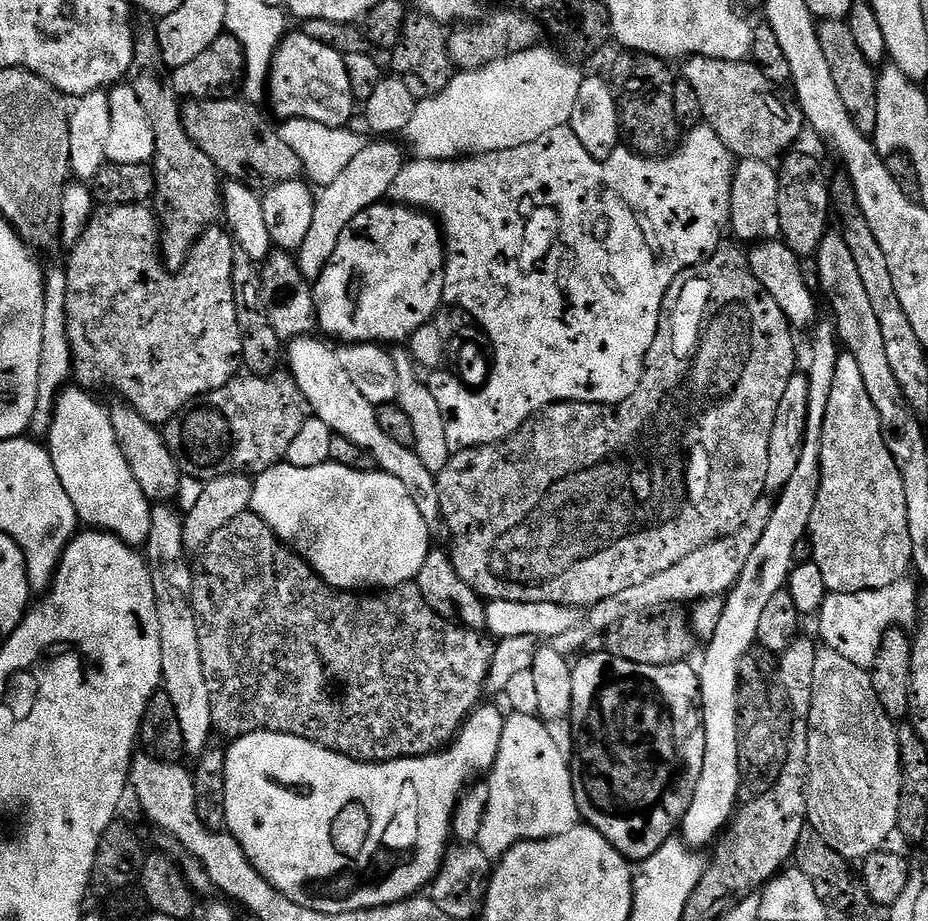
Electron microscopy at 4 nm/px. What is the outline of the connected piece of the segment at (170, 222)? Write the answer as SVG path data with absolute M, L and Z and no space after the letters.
M140 24L136 30L134 62L126 77L138 94L142 110L154 130L154 150L150 165L156 175L154 211L162 229L162 259L169 273L177 273L187 261L195 242L222 216L222 176L214 162L186 134L182 122L181 97L172 85L172 74L164 65L162 46L158 46L155 27Z

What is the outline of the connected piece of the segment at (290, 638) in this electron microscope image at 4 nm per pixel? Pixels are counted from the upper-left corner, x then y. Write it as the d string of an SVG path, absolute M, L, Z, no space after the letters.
M249 510L242 513L238 518L234 518L234 522L230 522L230 526L222 526L222 530L218 530L214 534L214 538L210 538L210 542L199 553L200 568L195 573L196 581L194 582L194 610L198 618L198 638L202 646L202 666L206 670L206 682L210 686L210 706L212 707L212 727L217 733L220 732L227 738L235 738L245 736L251 732L281 732L282 734L290 734L298 738L306 738L310 742L314 742L323 748L329 748L335 752L341 752L343 756L349 756L352 760L361 762L383 762L386 760L405 760L411 756L430 756L433 752L439 752L445 746L452 743L456 739L461 728L464 727L464 721L468 719L468 715L475 710L481 703L480 696L485 695L484 683L490 674L490 662L494 658L494 650L496 649L493 637L485 634L483 631L477 630L475 627L469 626L468 629L455 628L451 619L439 616L437 612L428 603L426 598L422 598L422 590L418 590L415 582L409 582L400 585L399 588L381 591L379 594L357 594L352 590L337 590L330 587L325 580L320 577L301 556L293 552L288 545L284 544L274 534L274 530L270 530L270 526L266 526L266 522L261 516Z

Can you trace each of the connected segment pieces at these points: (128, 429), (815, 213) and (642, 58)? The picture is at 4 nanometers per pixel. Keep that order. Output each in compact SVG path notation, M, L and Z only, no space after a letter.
M123 402L111 405L110 422L114 426L114 438L118 438L118 446L122 446L122 454L126 454L126 462L130 462L130 470L134 470L134 478L138 478L149 501L172 502L180 492L182 469L172 451L168 449L163 431L142 418L138 410Z
M792 150L779 161L778 218L780 236L797 258L815 257L816 248L825 232L829 231L828 212L832 208L832 193L829 177L824 177L824 168L812 156Z
M624 50L612 64L612 97L620 115L622 140L642 156L663 158L676 151L682 143L682 129L674 114L676 80L659 56Z

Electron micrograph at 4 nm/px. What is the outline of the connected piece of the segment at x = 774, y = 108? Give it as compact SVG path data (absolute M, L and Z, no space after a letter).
M698 55L687 57L683 64L682 78L693 87L701 103L703 121L718 134L733 157L775 161L787 153L802 130L805 131L803 112L795 103L786 105L777 87L752 61L726 62Z

